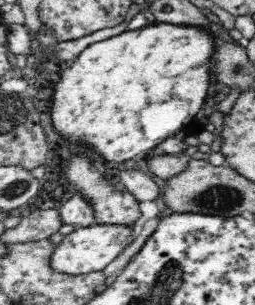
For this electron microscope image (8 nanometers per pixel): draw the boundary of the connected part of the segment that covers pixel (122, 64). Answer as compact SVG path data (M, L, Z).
M155 21L153 24L148 24L139 29L129 29L121 32L118 36L112 36L112 38L107 38L100 42L94 42L94 44L87 46L73 61L69 62L69 67L62 72L60 81L57 87L54 88L54 104L52 106L51 117L56 130L64 138L68 138L72 144L94 150L98 156L102 156L105 162L126 163L131 158L138 159L141 155L148 154L148 152L155 149L161 142L178 134L191 121L195 121L196 113L202 108L210 84L213 81L211 79L213 67L213 60L211 58L215 53L215 41L214 34L210 30L207 30L207 26L197 26L197 24L196 26L192 26L191 24L170 24L169 22Z

